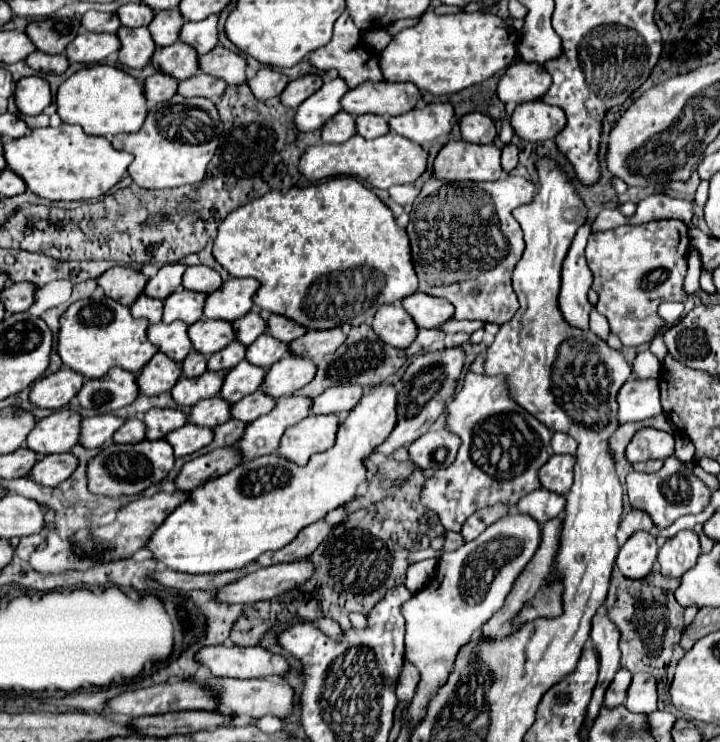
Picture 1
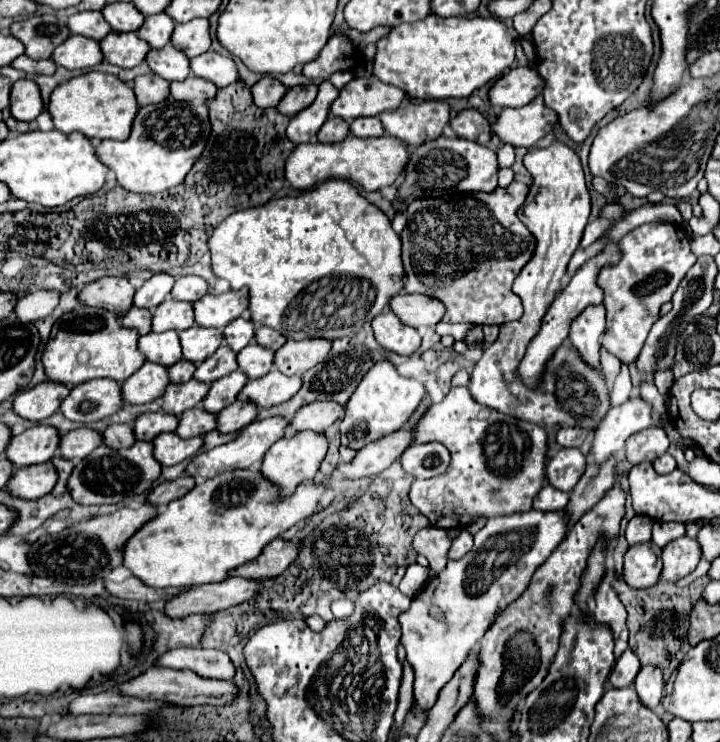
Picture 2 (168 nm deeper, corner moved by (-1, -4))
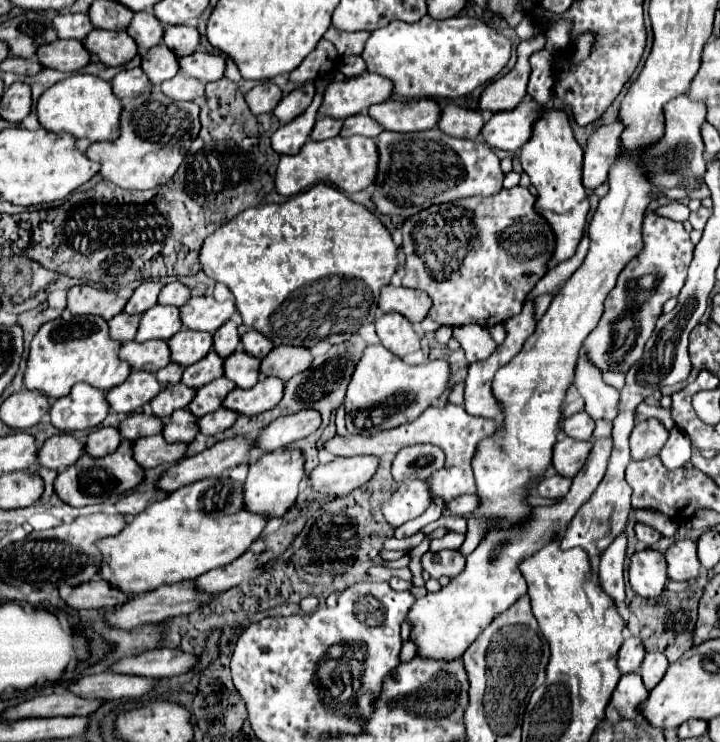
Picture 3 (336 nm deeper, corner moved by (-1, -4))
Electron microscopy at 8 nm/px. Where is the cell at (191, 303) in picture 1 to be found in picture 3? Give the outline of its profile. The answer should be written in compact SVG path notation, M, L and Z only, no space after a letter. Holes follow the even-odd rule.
M155 305L143 313L135 341L169 339L183 327L179 309L173 305Z

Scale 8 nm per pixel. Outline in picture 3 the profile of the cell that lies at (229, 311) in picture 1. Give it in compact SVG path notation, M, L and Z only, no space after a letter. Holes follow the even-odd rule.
M193 297L181 307L183 327L215 333L235 313L233 301L215 301L213 297Z

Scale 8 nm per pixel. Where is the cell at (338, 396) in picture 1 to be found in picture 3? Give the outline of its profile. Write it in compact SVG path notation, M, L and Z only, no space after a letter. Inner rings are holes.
M303 409L291 415L283 415L265 427L265 431L257 437L257 447L263 451L279 451L293 441L305 439L313 435L321 427L321 413L313 409Z

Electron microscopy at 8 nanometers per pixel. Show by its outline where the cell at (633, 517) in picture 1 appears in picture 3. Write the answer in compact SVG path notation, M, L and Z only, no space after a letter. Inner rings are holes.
M635 523L635 533L637 533L637 539L643 547L651 547L653 543L657 543L661 539L661 535L653 527L643 525L643 523Z

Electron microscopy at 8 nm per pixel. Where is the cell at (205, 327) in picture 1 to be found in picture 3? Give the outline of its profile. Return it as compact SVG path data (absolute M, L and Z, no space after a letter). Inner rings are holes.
M181 329L167 343L171 349L171 361L187 367L187 365L197 363L209 353L209 349L213 347L213 335L191 331L191 329Z

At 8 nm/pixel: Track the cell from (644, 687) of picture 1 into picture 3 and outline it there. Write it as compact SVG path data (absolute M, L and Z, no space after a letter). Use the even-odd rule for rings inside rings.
M661 653L645 655L643 665L641 665L641 679L643 679L647 691L651 691L663 679L667 667L669 667L669 663L667 663L665 655L661 655Z

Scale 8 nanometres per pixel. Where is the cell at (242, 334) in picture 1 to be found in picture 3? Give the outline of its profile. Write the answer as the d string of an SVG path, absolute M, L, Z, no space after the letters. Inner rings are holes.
M227 321L223 323L215 335L213 335L213 347L215 351L225 359L229 357L231 353L235 353L239 347L241 347L241 335L237 331L237 325L233 321Z

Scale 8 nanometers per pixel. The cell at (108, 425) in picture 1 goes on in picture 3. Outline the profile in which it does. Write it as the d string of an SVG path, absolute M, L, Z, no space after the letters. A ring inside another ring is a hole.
M59 433L43 443L43 447L39 449L39 459L45 467L61 473L69 465L73 465L83 453L85 453L83 441L79 441L71 433Z

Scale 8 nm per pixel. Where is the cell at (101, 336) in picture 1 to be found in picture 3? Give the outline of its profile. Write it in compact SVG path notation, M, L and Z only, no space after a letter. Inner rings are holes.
M77 315L77 317L59 317L45 323L35 339L31 341L25 387L45 393L49 399L59 399L71 391L79 381L85 381L93 387L109 391L115 385L121 385L133 371L129 363L117 357L117 351L123 343L111 339L107 321L95 315Z

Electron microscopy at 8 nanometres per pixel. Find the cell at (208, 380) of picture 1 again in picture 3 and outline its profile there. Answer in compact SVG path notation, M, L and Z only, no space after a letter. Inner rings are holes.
M177 383L173 387L165 387L157 397L151 399L151 409L157 417L167 419L173 411L185 409L189 405L189 401L193 401L195 393L197 393L195 389L185 387L183 383Z

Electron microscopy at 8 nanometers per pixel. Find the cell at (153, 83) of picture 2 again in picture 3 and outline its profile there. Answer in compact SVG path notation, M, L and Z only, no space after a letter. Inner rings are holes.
M135 67L135 69L127 69L127 71L121 71L113 81L113 93L119 97L119 99L133 99L137 95L143 95L143 93L149 93L153 89L153 85L149 83L147 75L141 71L141 67Z

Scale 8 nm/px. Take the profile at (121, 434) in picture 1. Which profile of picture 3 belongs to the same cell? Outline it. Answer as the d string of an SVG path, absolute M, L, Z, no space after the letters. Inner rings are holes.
M97 427L85 441L85 453L93 457L109 455L121 443L121 433L117 427Z

